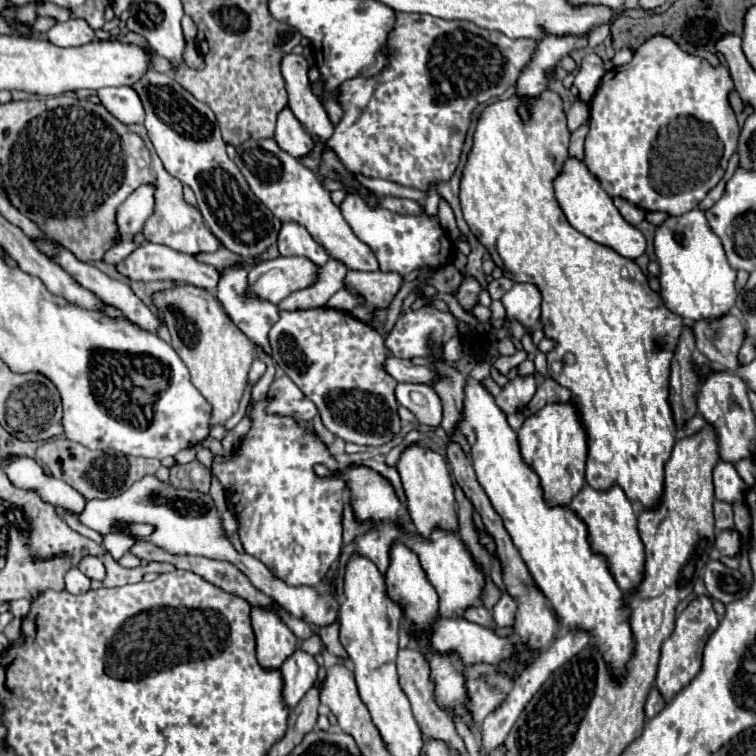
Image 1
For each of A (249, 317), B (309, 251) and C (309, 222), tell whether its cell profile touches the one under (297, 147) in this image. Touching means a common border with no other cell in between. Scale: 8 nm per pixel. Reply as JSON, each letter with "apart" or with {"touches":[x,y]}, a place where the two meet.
{"A":"apart","B":"apart","C":{"touches":[284,149]}}

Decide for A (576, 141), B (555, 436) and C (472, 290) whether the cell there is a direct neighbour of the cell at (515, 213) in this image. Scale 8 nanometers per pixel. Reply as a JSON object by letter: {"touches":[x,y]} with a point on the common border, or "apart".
{"A":{"touches":[568,142]},"B":{"touches":[587,437]},"C":"apart"}

